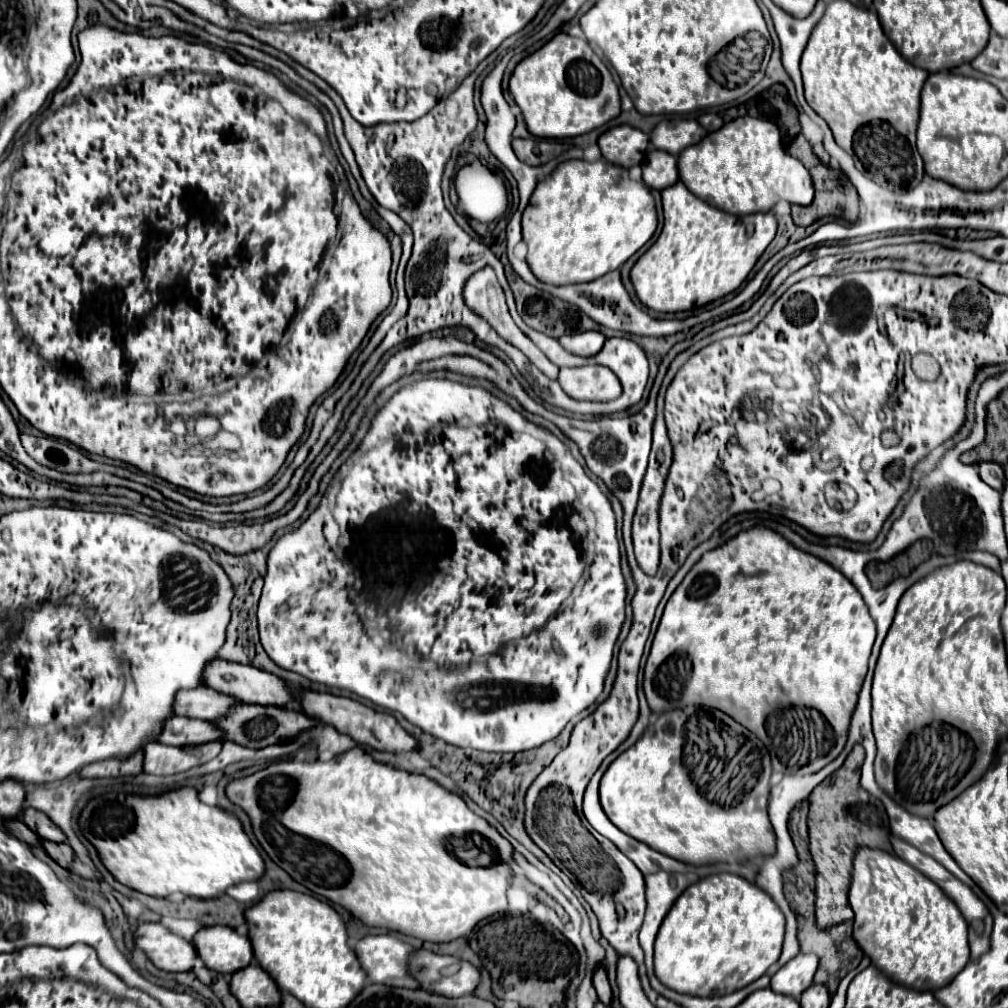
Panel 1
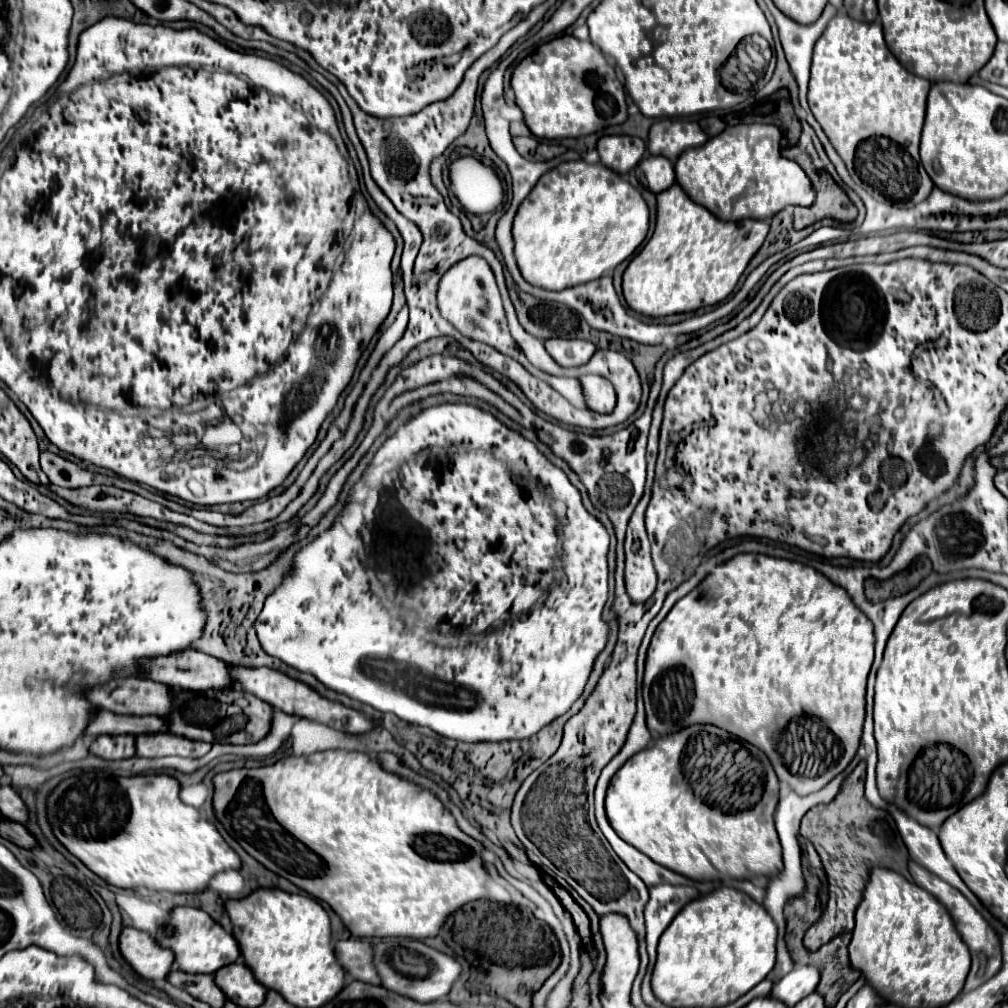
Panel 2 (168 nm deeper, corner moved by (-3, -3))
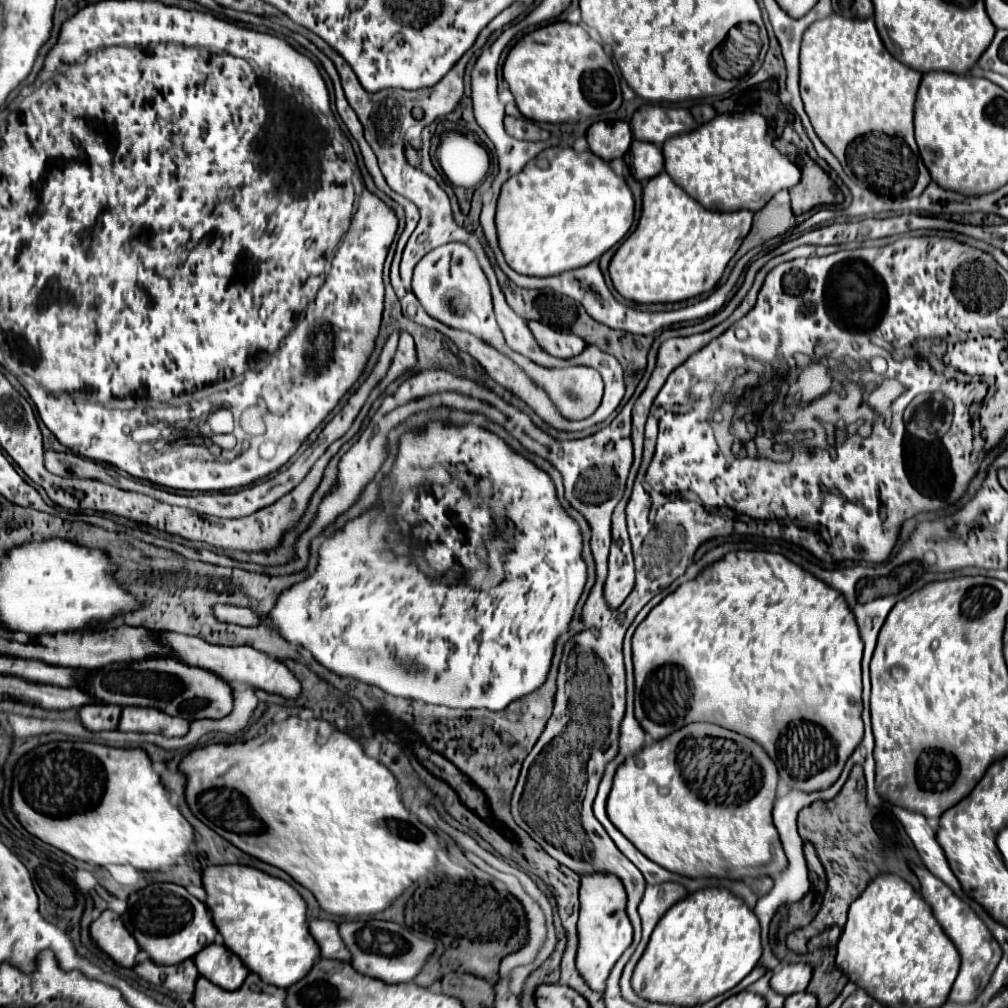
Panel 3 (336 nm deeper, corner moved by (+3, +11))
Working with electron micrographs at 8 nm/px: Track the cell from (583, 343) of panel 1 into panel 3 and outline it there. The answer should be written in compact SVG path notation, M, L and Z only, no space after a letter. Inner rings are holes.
M530 320L528 326L530 326L534 338L538 340L538 344L548 354L552 354L556 358L572 358L572 356L580 354L586 348L586 344L582 342L582 338L578 338L574 334L556 332L550 326L546 326L542 322L536 322L536 320Z

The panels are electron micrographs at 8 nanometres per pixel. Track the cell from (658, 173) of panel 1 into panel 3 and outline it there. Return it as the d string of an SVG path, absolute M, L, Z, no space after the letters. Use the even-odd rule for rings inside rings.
M632 142L630 148L634 156L634 178L636 180L650 180L656 174L664 170L664 154L658 146L652 146L650 142Z

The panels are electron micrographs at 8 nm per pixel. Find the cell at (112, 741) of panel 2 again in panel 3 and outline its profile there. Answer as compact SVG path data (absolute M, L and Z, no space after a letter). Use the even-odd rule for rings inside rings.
M90 704L80 708L80 720L92 732L116 730L120 722L120 714L122 714L122 708L112 704Z

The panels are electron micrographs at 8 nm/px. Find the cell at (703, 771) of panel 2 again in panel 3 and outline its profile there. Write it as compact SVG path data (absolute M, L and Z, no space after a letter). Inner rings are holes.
M692 722L668 738L656 740L640 754L626 758L614 776L606 802L610 822L652 862L682 876L772 876L786 868L786 856L772 824L778 772L768 754L754 740L716 724Z

